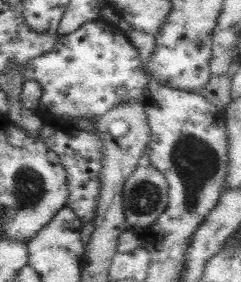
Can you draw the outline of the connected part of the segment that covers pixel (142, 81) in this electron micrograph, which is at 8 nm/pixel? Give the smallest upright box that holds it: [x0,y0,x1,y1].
[22,20,149,118]

